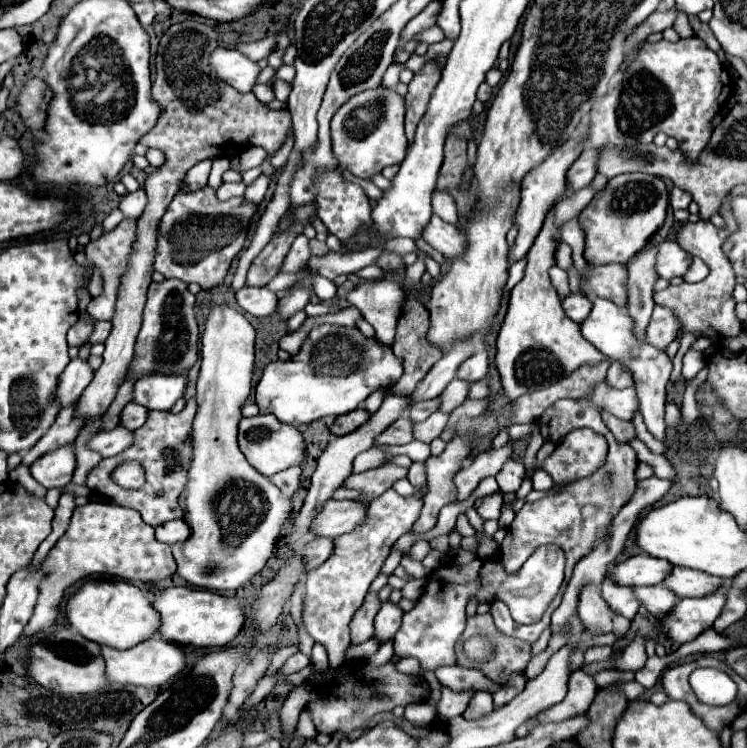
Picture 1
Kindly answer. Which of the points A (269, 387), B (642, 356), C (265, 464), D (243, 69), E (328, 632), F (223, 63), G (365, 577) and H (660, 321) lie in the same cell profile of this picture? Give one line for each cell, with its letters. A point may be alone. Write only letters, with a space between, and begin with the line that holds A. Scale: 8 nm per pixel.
A
B
C
D F
E G
H

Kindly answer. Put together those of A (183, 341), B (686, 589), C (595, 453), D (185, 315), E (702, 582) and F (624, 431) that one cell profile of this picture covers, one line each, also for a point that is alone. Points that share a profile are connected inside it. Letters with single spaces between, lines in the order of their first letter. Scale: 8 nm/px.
A D
B E
C
F

